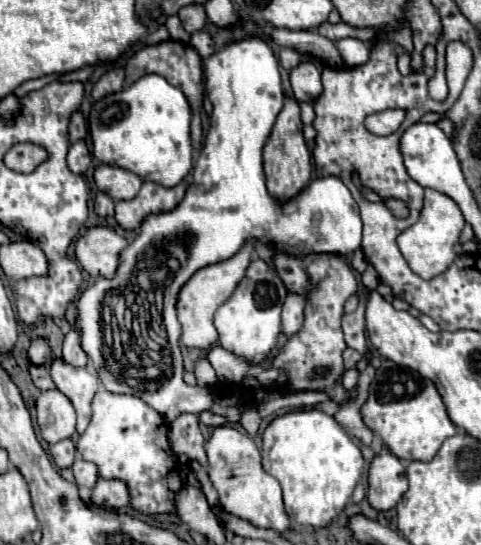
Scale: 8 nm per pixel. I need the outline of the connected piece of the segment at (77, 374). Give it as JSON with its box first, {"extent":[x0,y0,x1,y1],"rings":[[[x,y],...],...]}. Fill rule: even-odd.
{"extent":[50,359,100,435],"rings":[[[56,359],[56,361],[52,361],[50,375],[52,375],[58,391],[62,391],[74,405],[76,415],[78,415],[76,433],[82,435],[90,423],[90,403],[96,395],[98,383],[100,383],[96,371],[92,367],[72,369],[70,365],[64,365],[62,359]]]}

